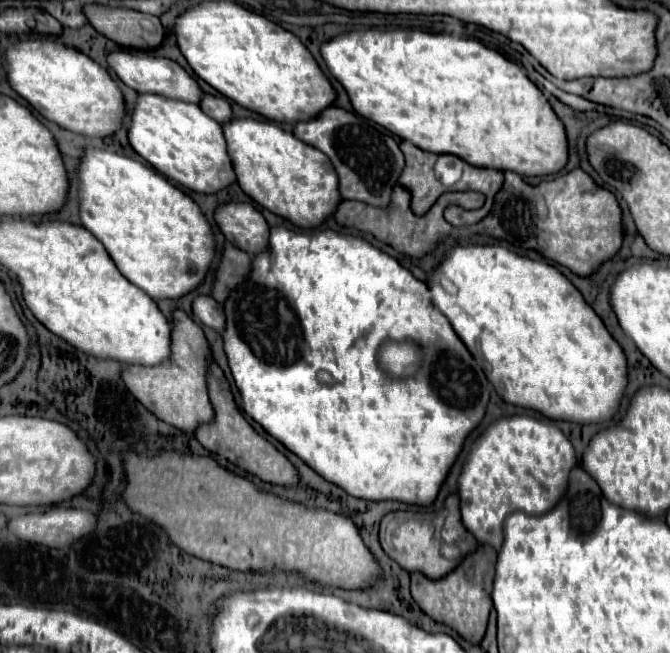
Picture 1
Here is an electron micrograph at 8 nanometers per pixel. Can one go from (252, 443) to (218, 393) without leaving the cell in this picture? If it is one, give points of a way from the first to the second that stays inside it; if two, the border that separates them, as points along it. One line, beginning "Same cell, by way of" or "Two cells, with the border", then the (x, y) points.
Same cell, by way of (222, 427)

